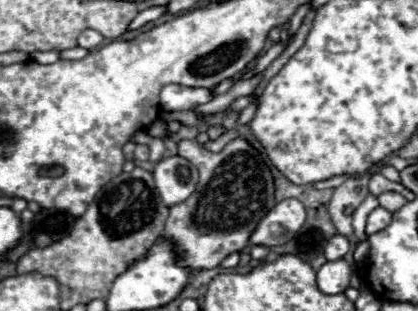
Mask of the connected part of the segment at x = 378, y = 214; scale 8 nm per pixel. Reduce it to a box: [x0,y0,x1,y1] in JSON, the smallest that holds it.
[366,206,392,236]

